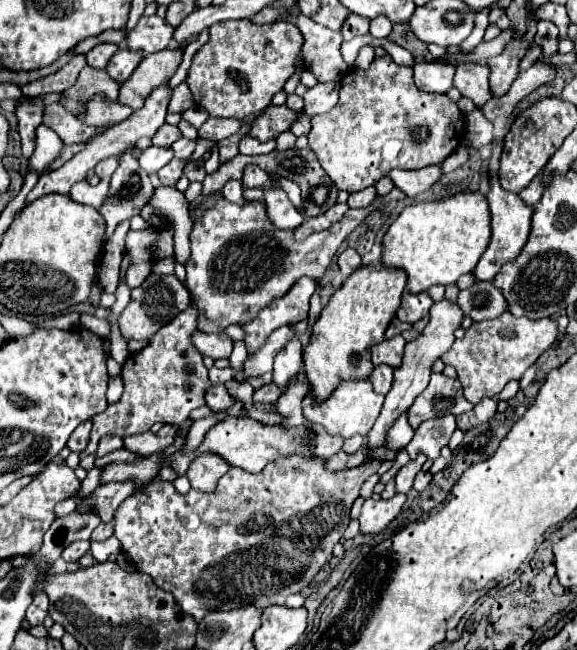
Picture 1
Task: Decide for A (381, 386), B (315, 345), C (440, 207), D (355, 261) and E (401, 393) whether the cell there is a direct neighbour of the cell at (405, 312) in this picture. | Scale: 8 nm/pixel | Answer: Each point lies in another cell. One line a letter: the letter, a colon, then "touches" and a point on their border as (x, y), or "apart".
A: apart
B: touches (400, 304)
C: touches (416, 293)
D: apart
E: touches (430, 308)

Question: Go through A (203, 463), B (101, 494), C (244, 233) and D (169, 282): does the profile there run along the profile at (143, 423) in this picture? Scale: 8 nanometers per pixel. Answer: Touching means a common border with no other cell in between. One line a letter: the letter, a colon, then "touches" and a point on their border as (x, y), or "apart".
A: apart
B: apart
C: touches (199, 314)
D: touches (169, 321)

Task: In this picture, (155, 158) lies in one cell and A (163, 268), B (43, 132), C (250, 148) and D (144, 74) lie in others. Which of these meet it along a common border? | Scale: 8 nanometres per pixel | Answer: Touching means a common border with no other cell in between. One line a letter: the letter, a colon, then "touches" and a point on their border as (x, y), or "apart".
A: apart
B: apart
C: apart
D: apart

